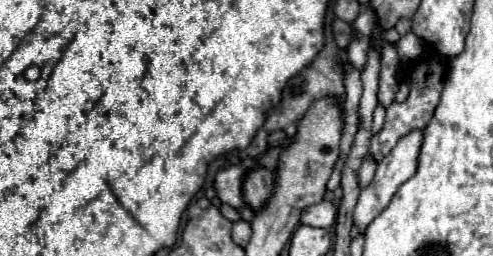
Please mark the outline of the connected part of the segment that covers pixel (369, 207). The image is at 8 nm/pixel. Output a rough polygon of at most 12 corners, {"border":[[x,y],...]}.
{"border":[[423,129],[407,133],[361,189],[361,233],[415,175]]}

